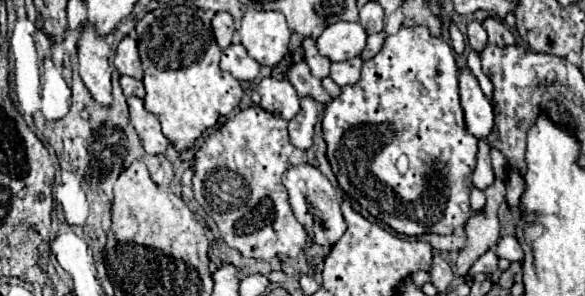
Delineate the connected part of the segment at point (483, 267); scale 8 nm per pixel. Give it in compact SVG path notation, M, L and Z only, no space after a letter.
M490 250L490 252L486 252L486 254L482 254L476 262L474 262L474 266L470 268L470 272L468 272L468 276L466 276L466 280L470 278L470 276L474 276L474 274L478 274L478 272L484 272L486 276L488 274L494 274L496 270L498 270L498 254L494 252L494 250Z

